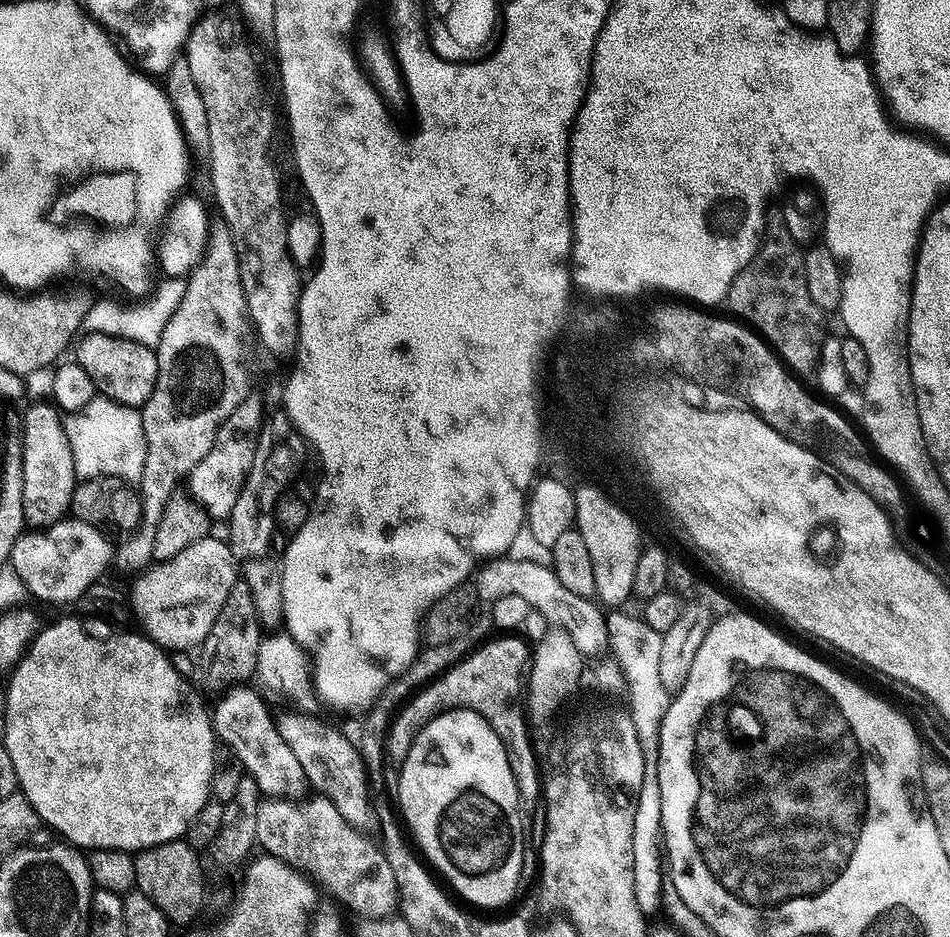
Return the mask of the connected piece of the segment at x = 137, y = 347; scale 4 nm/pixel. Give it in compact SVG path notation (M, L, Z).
M101 332L81 335L75 341L74 352L75 348L75 363L80 364L86 374L90 374L99 395L139 409L148 401L150 394L154 394L154 386L158 382L158 358L155 348L147 348L142 342L134 342L130 338L118 338L114 334Z

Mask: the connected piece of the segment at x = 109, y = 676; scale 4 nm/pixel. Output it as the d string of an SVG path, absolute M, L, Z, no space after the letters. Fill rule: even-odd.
M79 615L64 616L61 620L53 622L49 628L41 627L37 631L33 641L28 645L25 653L21 656L20 661L11 669L10 675L12 677L8 680L8 694L4 698L4 705L2 711L5 714L5 738L2 741L2 746L6 750L10 750L10 758L14 762L14 774L18 774L18 782L20 783L19 791L30 802L30 806L34 806L34 810L39 814L41 821L45 825L49 824L54 831L57 832L57 837L63 838L67 843L81 849L91 850L93 848L109 848L110 850L122 850L123 852L131 852L139 854L146 848L153 848L159 844L165 844L171 840L179 840L185 835L190 826L190 822L194 822L194 814L198 814L198 810L202 810L202 806L212 796L212 775L214 774L214 754L218 747L216 738L216 731L212 728L212 718L210 715L210 708L200 701L200 696L191 688L189 681L182 674L178 674L178 670L174 670L172 665L171 655L160 645L155 644L153 640L149 640L147 636L136 632L124 632L128 630L116 630L113 636L95 636L90 629L84 624L85 621Z

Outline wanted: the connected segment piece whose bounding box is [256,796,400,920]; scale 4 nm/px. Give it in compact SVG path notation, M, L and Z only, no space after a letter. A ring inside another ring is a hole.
M317 797L318 800L312 800L309 804L300 804L304 802L297 802L292 798L264 798L261 799L260 809L258 810L258 826L256 827L256 844L259 845L267 855L276 856L282 862L286 862L291 868L296 869L298 872L304 873L309 880L312 881L313 885L325 888L334 899L340 904L345 904L352 912L357 912L355 915L360 918L367 918L370 920L382 920L391 917L393 913L397 911L400 903L400 888L396 885L396 879L394 878L394 870L390 870L390 862L388 861L387 855L383 851L380 852L367 840L365 833L361 829L356 828L346 818L342 818L342 814L332 805L331 801L324 797Z

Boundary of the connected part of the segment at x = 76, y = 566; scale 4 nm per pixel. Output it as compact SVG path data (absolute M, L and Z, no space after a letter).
M65 518L51 525L47 530L28 530L14 542L10 564L16 568L18 576L27 591L40 600L49 600L52 604L72 604L79 601L86 590L101 579L104 571L113 567L114 544L103 531L75 518Z

